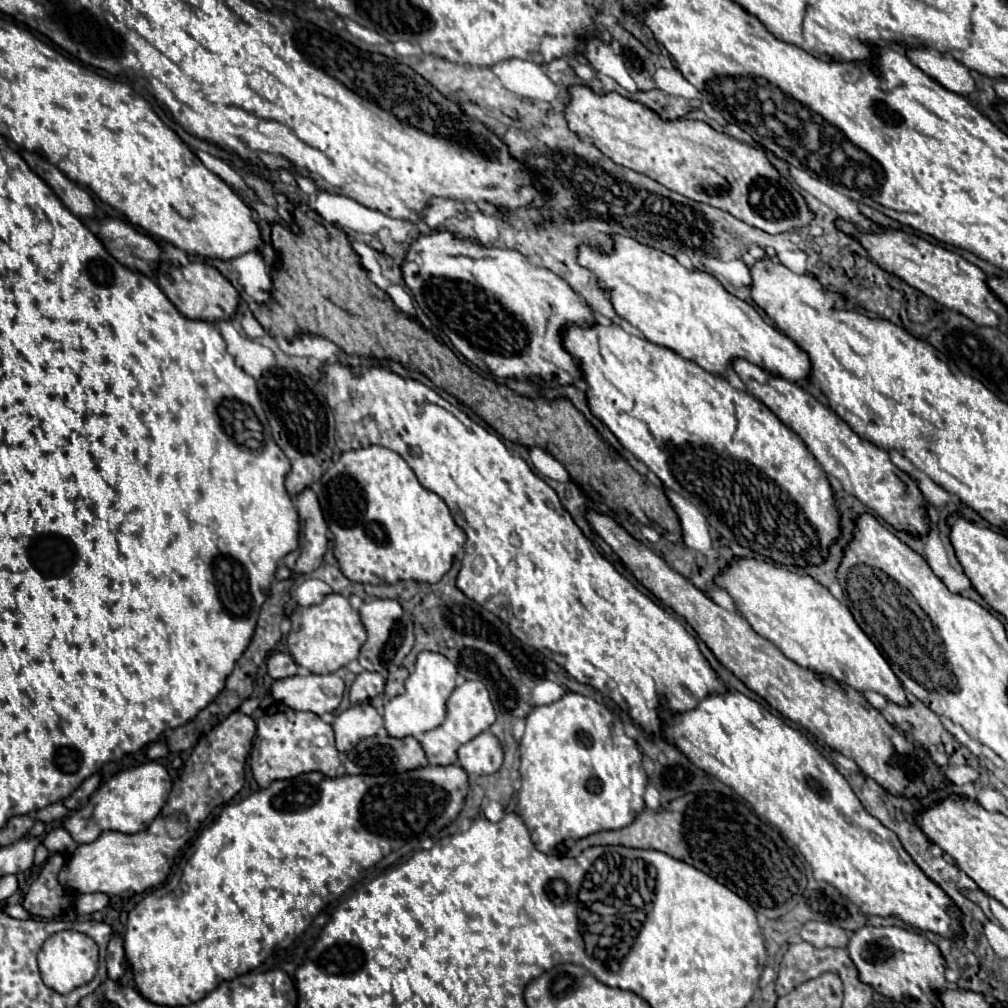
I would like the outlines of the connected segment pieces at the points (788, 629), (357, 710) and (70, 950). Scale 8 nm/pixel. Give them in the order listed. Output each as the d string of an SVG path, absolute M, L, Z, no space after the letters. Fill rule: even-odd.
M737 558L737 560L733 560L733 564L727 570L723 570L719 574L717 586L725 588L731 594L731 598L735 600L743 618L753 626L753 630L757 634L761 634L763 638L771 640L789 660L793 660L799 666L813 670L817 674L831 676L837 682L843 682L859 692L877 692L897 706L909 706L909 700L907 700L901 680L893 674L889 662L883 658L879 648L857 626L849 608L843 602L839 602L837 598L833 598L831 592L825 586L821 586L819 582L815 582L811 576L797 574L783 566L773 566L773 564L751 560L751 558Z
M361 702L361 704L355 704L355 706L347 708L339 716L335 716L331 728L335 732L335 746L337 746L337 750L339 752L349 752L361 738L375 736L383 728L383 718L379 716L379 712L369 702Z
M63 930L49 936L39 952L41 978L55 992L69 992L79 984L93 980L95 968L97 968L97 944L87 934L75 930Z

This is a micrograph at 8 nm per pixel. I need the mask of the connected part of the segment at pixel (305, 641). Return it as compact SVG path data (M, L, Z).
M327 594L321 604L313 606L297 606L291 620L291 632L287 636L287 648L291 658L299 668L309 670L311 674L331 674L339 668L347 666L351 660L357 658L363 642L365 642L365 628L361 626L359 612L351 608L349 600L341 594Z

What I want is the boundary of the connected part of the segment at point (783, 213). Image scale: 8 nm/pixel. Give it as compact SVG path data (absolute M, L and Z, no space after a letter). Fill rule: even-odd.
M573 86L569 94L571 102L565 110L569 128L581 138L589 138L613 162L643 172L665 188L695 202L727 210L767 234L799 230L815 218L805 198L779 174L763 150L735 142L699 120L663 122L649 108L617 92L599 96L591 88Z

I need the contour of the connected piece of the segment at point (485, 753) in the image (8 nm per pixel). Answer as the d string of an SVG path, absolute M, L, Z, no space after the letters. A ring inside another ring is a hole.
M481 732L457 750L457 762L467 774L495 774L503 762L503 748L491 732Z

